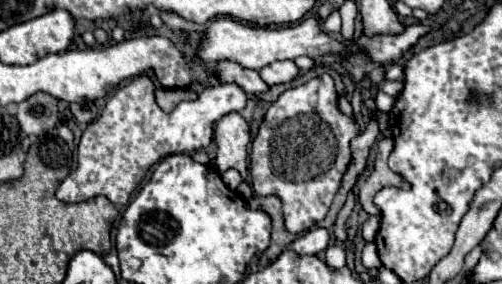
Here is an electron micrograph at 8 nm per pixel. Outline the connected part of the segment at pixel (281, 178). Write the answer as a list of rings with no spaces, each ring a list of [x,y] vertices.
[[[327,73],[287,89],[267,109],[251,147],[251,185],[257,195],[277,195],[283,201],[289,233],[307,231],[327,215],[341,177],[351,163],[349,141],[357,133],[357,123],[339,111],[335,83]]]

